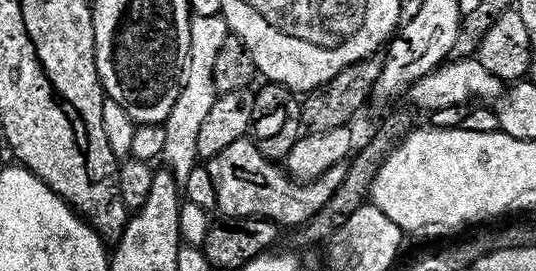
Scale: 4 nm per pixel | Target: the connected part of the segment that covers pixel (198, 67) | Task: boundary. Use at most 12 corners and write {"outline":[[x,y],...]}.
{"outline":[[193,16],[187,79],[165,119],[163,164],[184,186],[219,95],[224,16]]}

